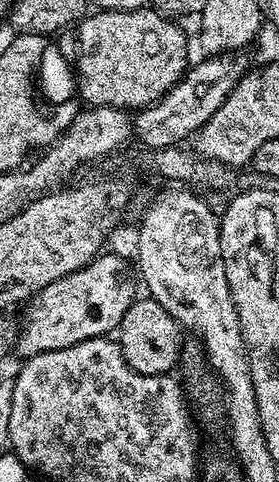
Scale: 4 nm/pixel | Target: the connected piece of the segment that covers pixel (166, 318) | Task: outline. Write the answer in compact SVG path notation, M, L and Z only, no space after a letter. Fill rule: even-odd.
M148 295L138 296L131 303L131 307L127 307L127 315L123 315L120 327L115 331L115 340L121 347L123 359L135 371L139 371L139 375L147 375L148 377L164 377L174 372L173 368L178 368L181 360L181 351L183 348L183 340L181 341L182 326L178 325L176 319L161 306L158 301L154 301Z

